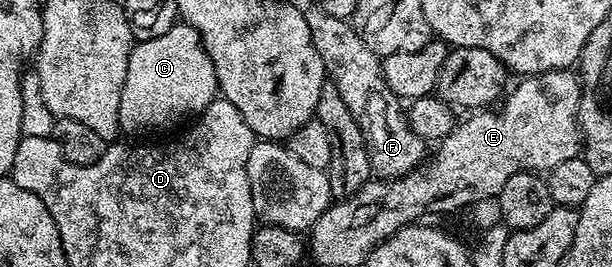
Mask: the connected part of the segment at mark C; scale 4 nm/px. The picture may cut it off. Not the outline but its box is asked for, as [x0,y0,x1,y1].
[118,23,217,134]

